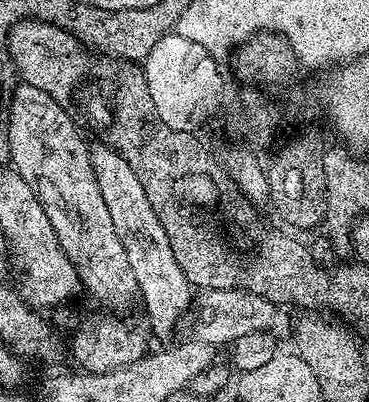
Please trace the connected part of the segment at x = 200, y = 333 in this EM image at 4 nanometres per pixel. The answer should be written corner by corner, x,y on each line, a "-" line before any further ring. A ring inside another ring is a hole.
202,290
197,295
196,301
192,306
192,315
194,314
194,334
199,343
207,348
213,346
222,346
225,344
233,343
234,339
244,335
248,332
260,332
266,330
268,333
273,334
278,340
282,340
286,334
289,335
292,330
291,319
286,319
287,312
281,305
272,303
264,296
254,295
246,290

